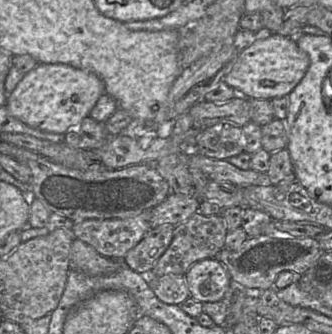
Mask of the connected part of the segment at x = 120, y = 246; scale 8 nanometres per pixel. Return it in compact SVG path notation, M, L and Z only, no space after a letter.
M145 210L139 215L127 219L88 219L74 223L72 230L76 239L92 246L101 256L123 260L126 253L134 248L144 236L152 229L150 225L150 210Z

